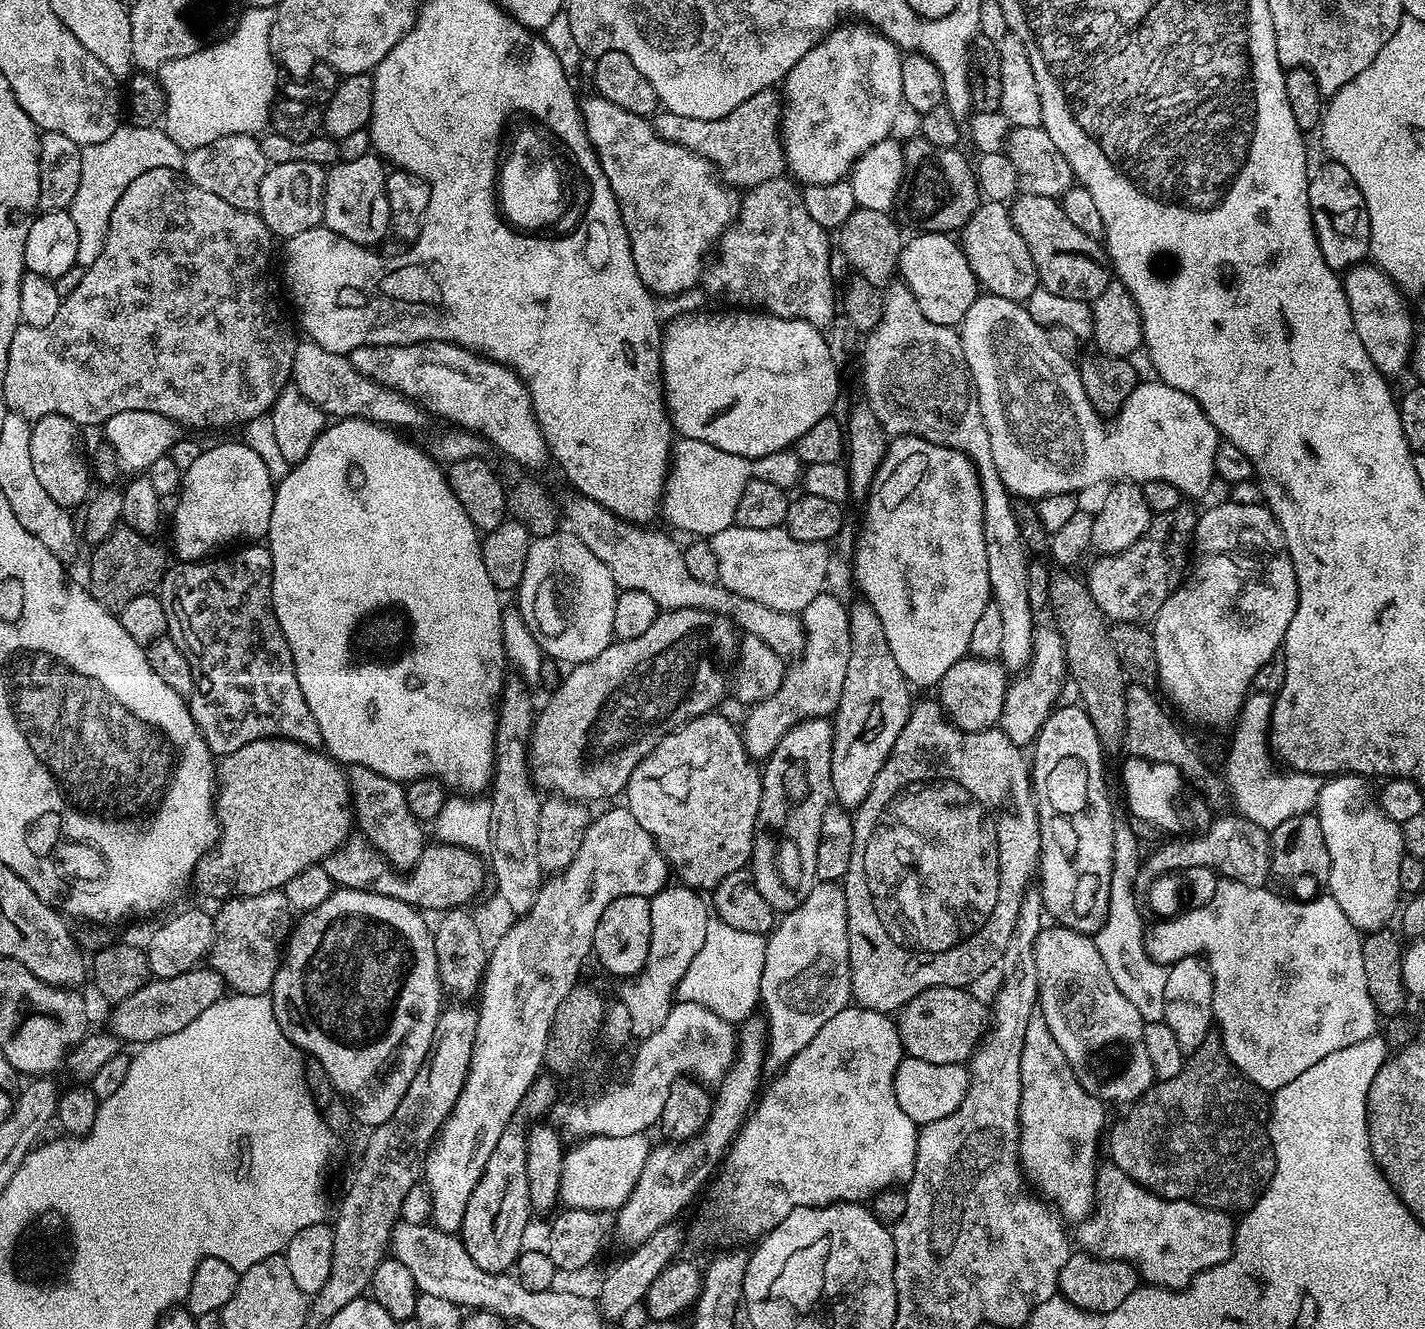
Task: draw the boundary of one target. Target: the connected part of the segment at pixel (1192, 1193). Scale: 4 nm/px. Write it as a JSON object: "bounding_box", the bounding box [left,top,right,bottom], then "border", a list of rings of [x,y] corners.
{"bounding_box":[1106,1034,1276,1214],"border":[[[1209,1034],[1202,1044],[1185,1059],[1182,1070],[1178,1074],[1174,1074],[1174,1078],[1153,1083],[1147,1094],[1141,1096],[1135,1104],[1127,1109],[1127,1112],[1128,1117],[1125,1120],[1120,1120],[1113,1128],[1111,1125],[1107,1129],[1106,1152],[1107,1155],[1108,1152],[1112,1155],[1109,1156],[1111,1163],[1116,1164],[1118,1170],[1122,1170],[1122,1174],[1126,1174],[1142,1187],[1149,1188],[1155,1196],[1160,1196],[1164,1200],[1189,1200],[1192,1204],[1200,1204],[1204,1208],[1217,1208],[1219,1212],[1236,1214],[1241,1210],[1251,1208],[1272,1180],[1272,1175],[1276,1169],[1276,1155],[1272,1153],[1272,1144],[1268,1140],[1269,1097],[1263,1088],[1259,1088],[1256,1084],[1251,1084],[1232,1065],[1224,1049],[1224,1042],[1219,1035]]]}

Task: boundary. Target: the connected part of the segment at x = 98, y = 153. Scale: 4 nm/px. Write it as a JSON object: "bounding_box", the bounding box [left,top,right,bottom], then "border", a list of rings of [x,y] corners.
{"bounding_box":[70,122,185,269],"border":[[[133,122],[121,123],[120,127],[106,138],[106,142],[97,144],[86,144],[80,149],[82,154],[82,178],[78,178],[78,194],[74,194],[70,211],[74,218],[74,226],[78,226],[78,258],[77,265],[85,269],[94,266],[94,258],[102,254],[102,246],[106,242],[106,234],[110,226],[110,214],[114,214],[114,206],[122,198],[126,186],[138,178],[138,174],[146,174],[146,170],[158,170],[159,168],[183,169],[185,152],[180,149],[174,138],[170,138],[164,133],[163,127],[138,125]]]}

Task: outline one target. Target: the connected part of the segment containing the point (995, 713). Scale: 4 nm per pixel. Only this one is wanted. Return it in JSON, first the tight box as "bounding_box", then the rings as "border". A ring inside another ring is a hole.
{"bounding_box":[938,658,1010,732],"border":[[[965,658],[954,662],[954,666],[950,666],[946,674],[942,674],[938,683],[938,699],[948,719],[963,732],[984,732],[987,728],[999,725],[1009,683],[1010,673],[999,659]]]}

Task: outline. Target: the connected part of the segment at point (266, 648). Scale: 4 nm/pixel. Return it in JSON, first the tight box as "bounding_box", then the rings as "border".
{"bounding_box":[158,542,322,758],"border":[[[260,542],[241,548],[244,549],[241,552],[234,553],[233,556],[220,554],[215,558],[199,562],[173,563],[164,573],[164,577],[160,579],[158,595],[162,606],[166,610],[168,636],[178,646],[178,650],[182,650],[182,654],[186,654],[186,658],[192,667],[194,687],[188,700],[188,708],[192,711],[192,717],[206,742],[206,746],[212,751],[213,757],[216,758],[229,756],[234,750],[242,750],[242,746],[259,740],[293,740],[299,744],[305,744],[308,748],[319,749],[322,741],[318,730],[318,722],[314,722],[314,714],[310,714],[310,706],[306,706],[306,698],[302,698],[302,686],[298,686],[298,674],[294,666],[294,658],[290,654],[288,639],[282,634],[282,626],[278,622],[276,611],[272,605],[272,551]]]}

